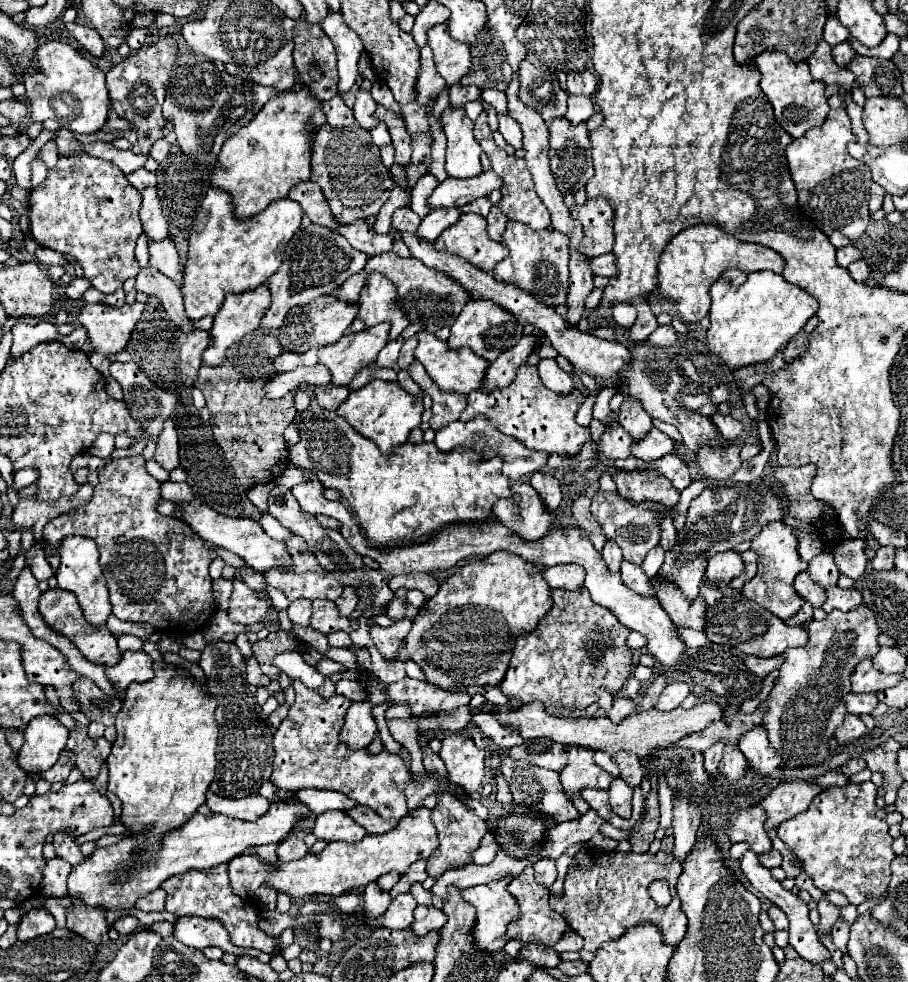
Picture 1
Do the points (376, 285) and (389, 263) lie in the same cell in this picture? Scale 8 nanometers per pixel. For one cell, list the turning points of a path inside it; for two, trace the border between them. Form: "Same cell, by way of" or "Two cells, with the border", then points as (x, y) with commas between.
Two cells, with the border (358, 303), (360, 293), (363, 291), (367, 278), (374, 273), (382, 274), (395, 285), (397, 297), (395, 306), (408, 316), (410, 323)

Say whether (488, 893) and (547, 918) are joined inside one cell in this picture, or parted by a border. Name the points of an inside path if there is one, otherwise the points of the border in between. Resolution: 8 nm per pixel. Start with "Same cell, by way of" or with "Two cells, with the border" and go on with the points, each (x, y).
Two cells, with the border (508, 940), (506, 937), (507, 926), (513, 920), (516, 920), (516, 917), (519, 917), (517, 900), (508, 891), (508, 885), (512, 879)

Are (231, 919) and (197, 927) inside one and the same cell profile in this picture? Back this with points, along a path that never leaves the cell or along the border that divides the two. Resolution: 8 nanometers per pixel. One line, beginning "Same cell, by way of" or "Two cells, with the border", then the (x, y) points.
Two cells, with the border (179, 917), (201, 917), (219, 921), (227, 929), (231, 942), (235, 946), (254, 948), (257, 950), (262, 950), (263, 952), (272, 955)

